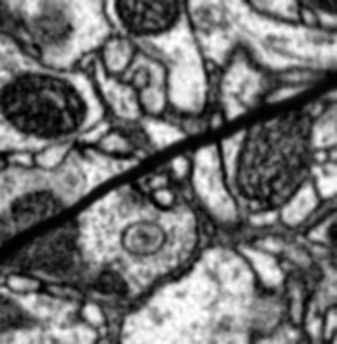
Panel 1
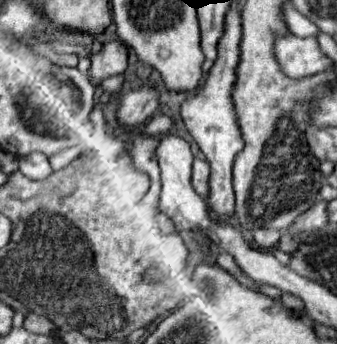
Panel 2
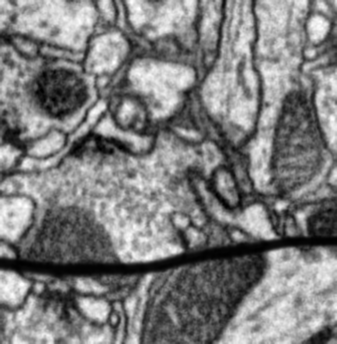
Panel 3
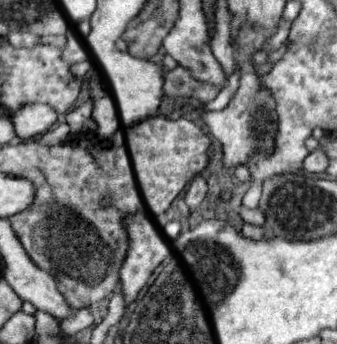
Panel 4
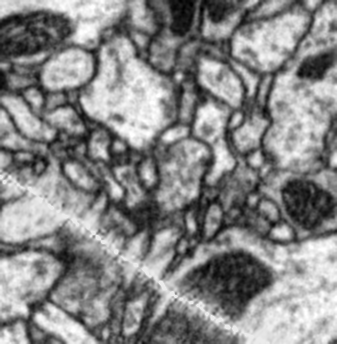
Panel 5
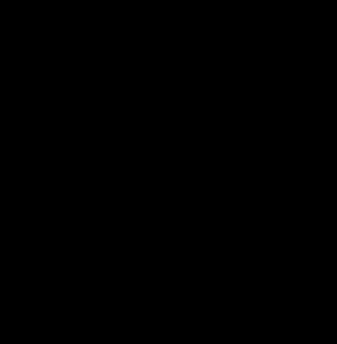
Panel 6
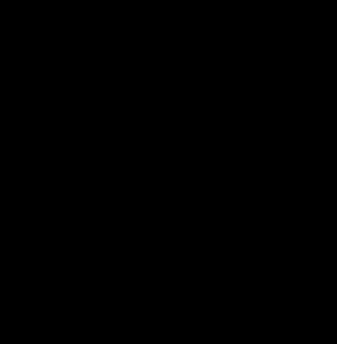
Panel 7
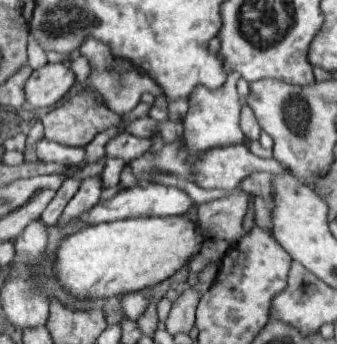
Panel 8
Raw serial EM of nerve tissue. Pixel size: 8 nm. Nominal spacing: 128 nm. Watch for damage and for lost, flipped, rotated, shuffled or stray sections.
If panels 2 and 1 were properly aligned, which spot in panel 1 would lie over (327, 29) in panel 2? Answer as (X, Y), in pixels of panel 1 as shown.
(326, 21)

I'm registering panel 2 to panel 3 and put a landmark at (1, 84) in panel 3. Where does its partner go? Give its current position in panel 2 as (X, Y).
(1, 100)

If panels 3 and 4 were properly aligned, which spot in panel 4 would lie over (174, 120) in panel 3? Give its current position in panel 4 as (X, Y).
(140, 109)

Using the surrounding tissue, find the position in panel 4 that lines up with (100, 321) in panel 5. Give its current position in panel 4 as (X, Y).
(90, 294)

